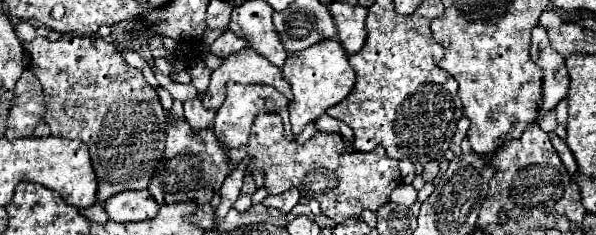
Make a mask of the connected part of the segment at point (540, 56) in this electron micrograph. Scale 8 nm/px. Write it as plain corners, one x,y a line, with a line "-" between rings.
535,26
533,42
531,42
531,58
545,72
543,102
541,102
541,110
539,110
539,116
543,116
543,114
551,112
559,104
559,100
563,100
567,96
569,76
567,76
567,68
565,68
565,56
557,54
549,46
547,32
541,26

